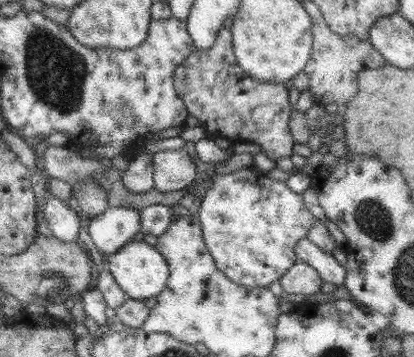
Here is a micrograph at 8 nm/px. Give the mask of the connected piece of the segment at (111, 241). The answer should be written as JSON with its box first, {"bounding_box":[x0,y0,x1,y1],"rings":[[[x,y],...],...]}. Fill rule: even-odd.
{"bounding_box":[88,207,140,258],"rings":[[[108,207],[90,219],[88,233],[96,248],[106,258],[134,240],[140,232],[139,211],[129,207]]]}

